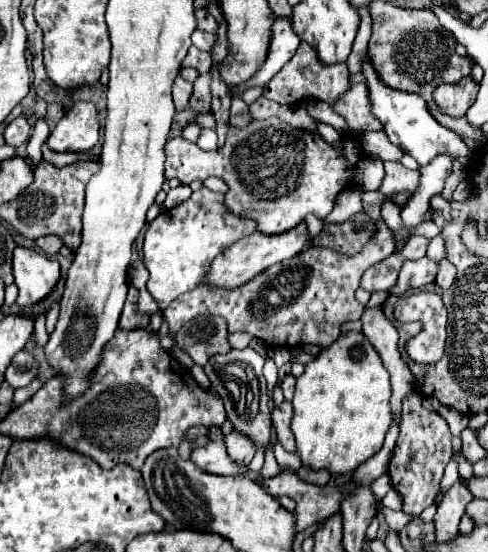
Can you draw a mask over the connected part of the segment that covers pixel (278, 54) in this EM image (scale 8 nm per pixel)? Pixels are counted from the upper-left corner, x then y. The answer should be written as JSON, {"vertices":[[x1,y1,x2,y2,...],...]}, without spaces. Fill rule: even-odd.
{"vertices":[[277,20,273,26,271,46,267,50,263,68,259,68,259,74,255,74,255,78,251,78,251,82,243,82,243,86,239,86,239,90,235,90,235,96,241,96,251,86,265,86,281,70,281,66,295,54,297,46,299,46,299,38,293,32,291,22]]}

